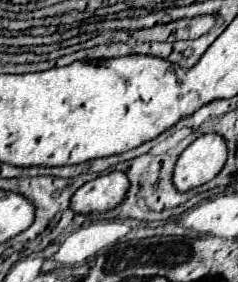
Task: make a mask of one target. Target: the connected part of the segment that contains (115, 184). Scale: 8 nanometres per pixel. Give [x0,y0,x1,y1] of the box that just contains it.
[72,172,130,214]

